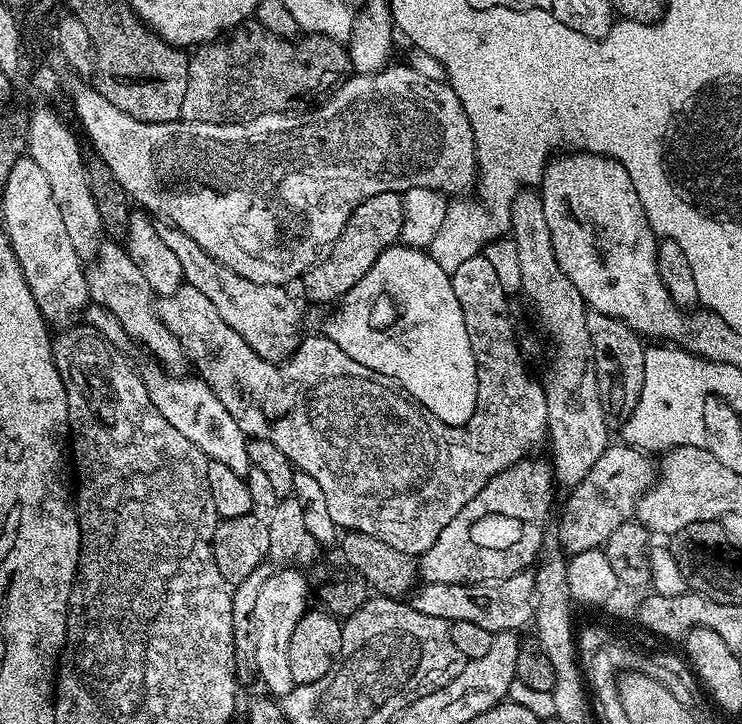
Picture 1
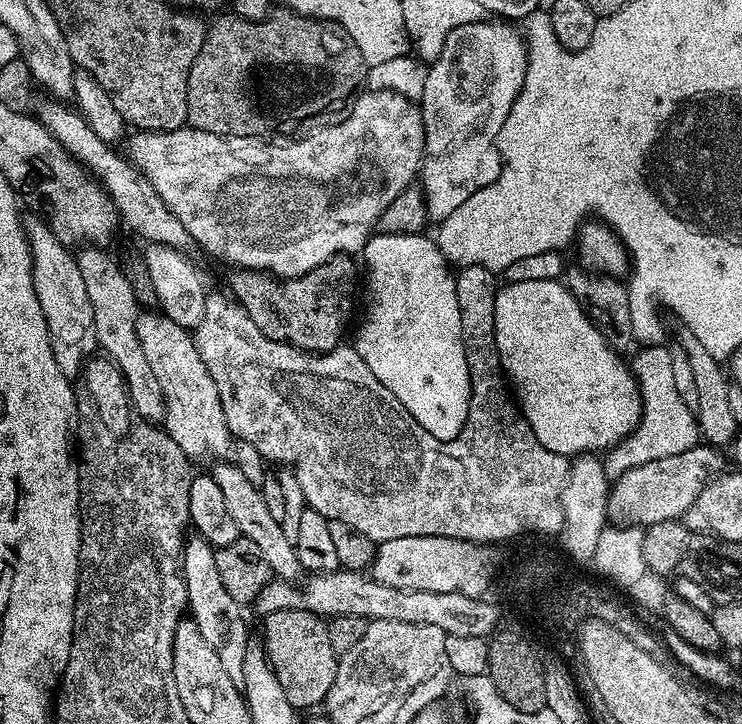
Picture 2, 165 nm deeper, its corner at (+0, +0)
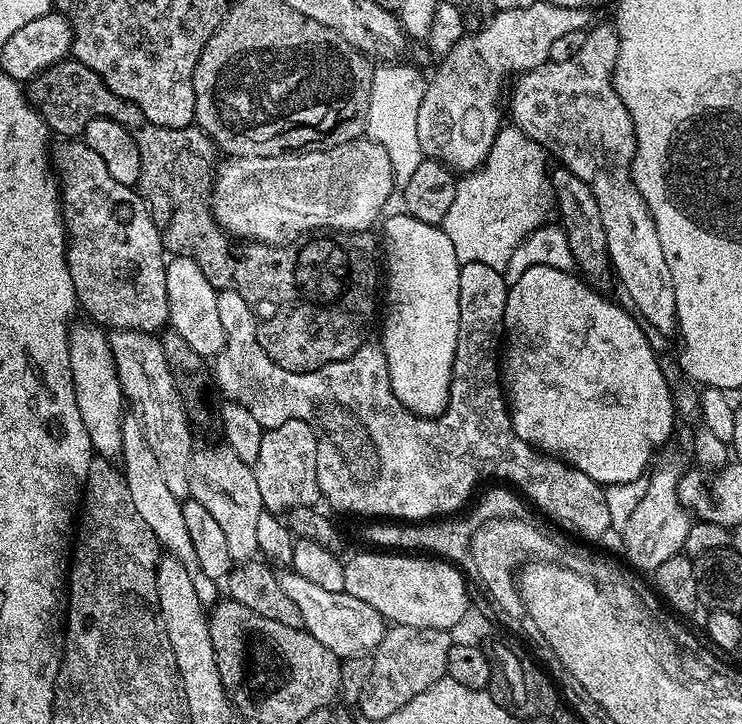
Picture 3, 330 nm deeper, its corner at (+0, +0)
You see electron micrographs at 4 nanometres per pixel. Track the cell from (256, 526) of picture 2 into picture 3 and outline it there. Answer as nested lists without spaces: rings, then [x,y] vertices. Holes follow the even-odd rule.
[[[291,570],[281,571],[279,578],[282,591],[292,599],[294,606],[298,606],[298,614],[302,614],[303,627],[318,642],[322,642],[326,649],[332,651],[339,658],[360,656],[363,652],[368,652],[367,654],[375,653],[376,647],[380,645],[384,637],[386,621],[382,614],[378,614],[378,610],[374,610],[374,606],[362,602],[362,598],[354,598],[346,591],[335,592],[330,590],[332,600],[328,600],[328,590],[321,590],[318,594],[320,598],[310,596],[310,600],[304,600],[304,596],[314,592],[317,584],[302,578],[302,574]],[[322,594],[326,594],[326,598]]]

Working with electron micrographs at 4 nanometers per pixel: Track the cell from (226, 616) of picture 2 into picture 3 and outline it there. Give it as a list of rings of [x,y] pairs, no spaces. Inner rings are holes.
[[[125,419],[123,460],[122,471],[128,487],[126,496],[127,499],[134,502],[134,510],[138,510],[139,514],[142,514],[142,522],[146,522],[146,526],[150,526],[161,549],[174,558],[178,558],[178,562],[182,562],[182,566],[186,566],[186,570],[194,582],[194,591],[197,592],[200,601],[205,606],[217,603],[217,581],[206,578],[206,574],[200,572],[198,558],[194,554],[194,544],[190,542],[190,532],[186,530],[183,503],[179,497],[170,494],[170,489],[166,487],[166,482],[162,479],[162,470],[158,467],[158,457],[152,453],[150,446],[144,441],[144,431],[140,428],[139,419]]]

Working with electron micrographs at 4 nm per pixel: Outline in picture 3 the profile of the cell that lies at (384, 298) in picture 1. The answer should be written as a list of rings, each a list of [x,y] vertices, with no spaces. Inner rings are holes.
[[[407,214],[402,218],[383,221],[382,260],[388,263],[388,313],[384,316],[384,329],[380,332],[378,343],[384,350],[390,386],[398,402],[417,416],[439,416],[448,405],[454,350],[458,346],[458,274],[461,264],[443,227],[418,222],[418,218]]]

